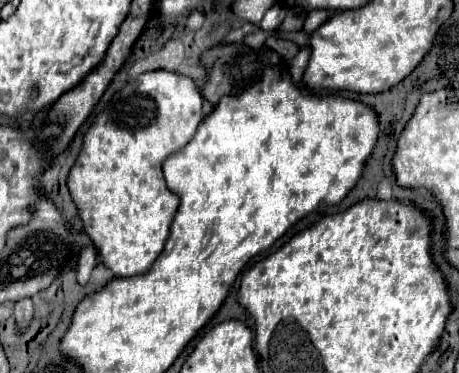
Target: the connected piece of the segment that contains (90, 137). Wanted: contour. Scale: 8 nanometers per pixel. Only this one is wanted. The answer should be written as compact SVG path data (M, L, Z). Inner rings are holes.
M151 70L123 86L115 94L111 106L95 118L93 126L85 134L81 156L69 172L69 190L79 208L83 232L97 246L101 264L105 264L115 276L129 278L145 274L161 254L179 208L179 198L165 186L161 168L165 158L179 152L193 140L199 124L203 122L201 108L203 96L189 76L173 70Z

